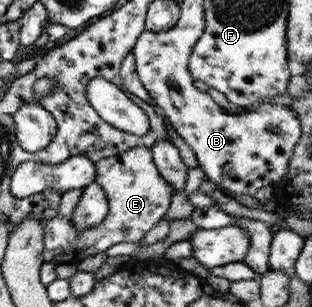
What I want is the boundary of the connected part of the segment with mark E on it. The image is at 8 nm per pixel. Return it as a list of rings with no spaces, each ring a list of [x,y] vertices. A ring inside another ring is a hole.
[[[140,145],[114,156],[101,158],[95,165],[95,182],[109,197],[109,214],[99,226],[77,228],[73,226],[72,216],[77,202],[81,200],[83,189],[74,189],[62,194],[57,215],[49,221],[45,220],[46,263],[77,263],[88,256],[104,252],[115,244],[138,242],[144,239],[148,230],[165,218],[175,188],[161,175],[150,147]]]

